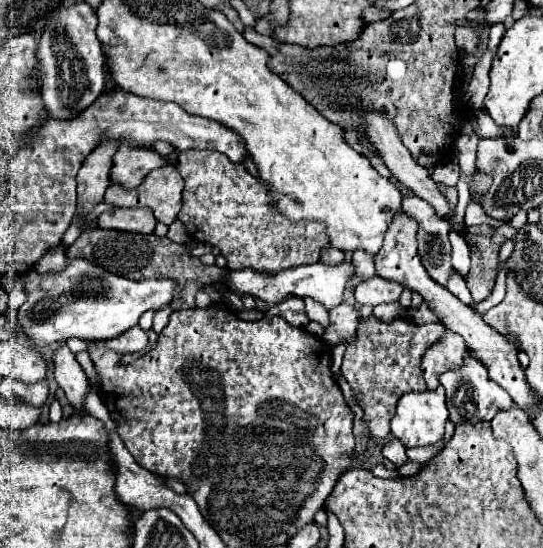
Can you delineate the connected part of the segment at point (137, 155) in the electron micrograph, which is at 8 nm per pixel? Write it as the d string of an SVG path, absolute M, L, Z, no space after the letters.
M120 145L112 161L114 165L110 169L110 183L124 189L136 189L152 169L164 165L164 159L148 147L132 149L130 145Z

